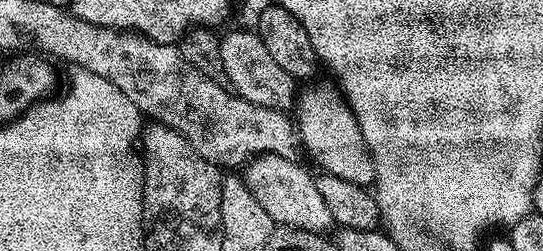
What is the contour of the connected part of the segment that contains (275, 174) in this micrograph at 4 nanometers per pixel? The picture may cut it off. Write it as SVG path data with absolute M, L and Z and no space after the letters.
M259 154L242 167L241 177L249 188L249 192L253 192L253 200L257 200L257 204L261 204L261 208L265 208L265 212L269 212L269 216L279 226L308 230L314 234L327 232L327 229L332 229L333 223L325 199L321 196L321 192L317 192L316 175L314 173L310 174L305 167L298 166L297 163L298 161L285 156Z

